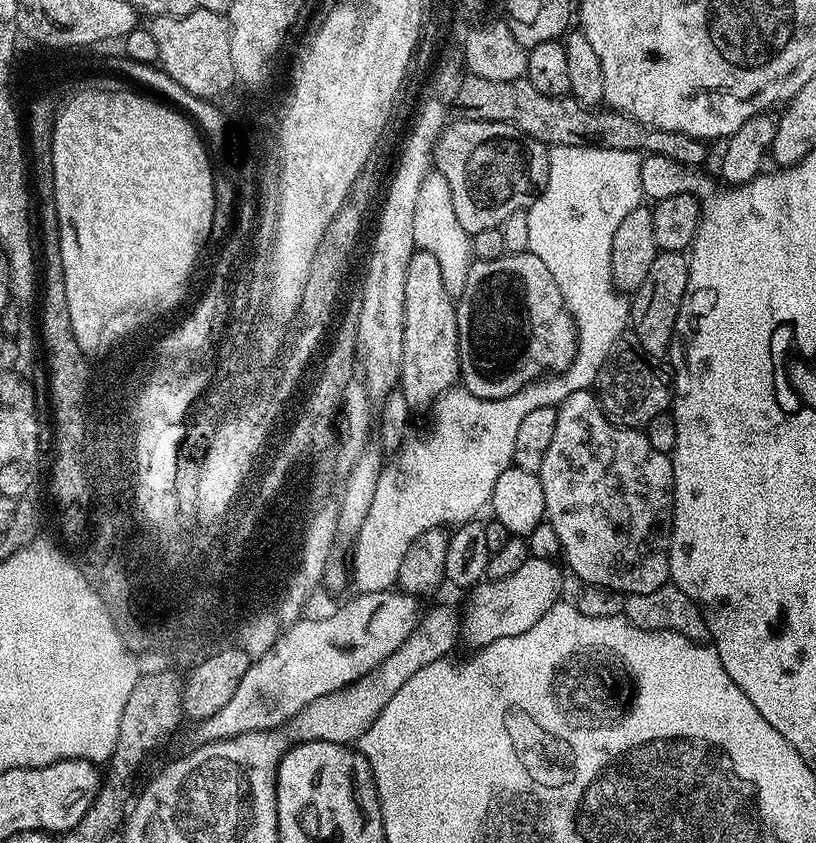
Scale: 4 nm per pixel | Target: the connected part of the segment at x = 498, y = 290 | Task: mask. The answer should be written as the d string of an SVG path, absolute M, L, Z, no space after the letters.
M514 252L505 254L497 260L476 260L473 263L469 276L466 278L466 290L455 301L456 305L456 325L458 326L458 350L460 351L460 380L462 386L471 396L477 396L483 400L501 400L516 396L532 383L533 380L541 379L545 374L559 374L567 371L576 358L578 345L578 325L572 320L572 315L568 313L568 308L564 304L562 294L542 258L538 258L533 252Z

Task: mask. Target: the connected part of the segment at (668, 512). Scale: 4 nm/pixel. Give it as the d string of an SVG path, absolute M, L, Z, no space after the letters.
M595 391L575 392L570 394L556 408L558 422L554 426L554 439L546 450L546 458L542 458L542 466L539 470L539 478L542 482L542 494L544 495L544 515L546 523L554 526L554 534L558 534L558 542L562 553L563 563L568 563L567 571L577 576L581 585L593 584L599 588L609 588L612 592L627 594L650 594L650 590L658 590L669 583L670 562L668 561L668 547L672 537L672 507L674 506L674 470L672 458L669 453L654 450L650 446L647 435L643 431L634 428L621 428L619 424L612 423L604 409L600 407L599 399Z

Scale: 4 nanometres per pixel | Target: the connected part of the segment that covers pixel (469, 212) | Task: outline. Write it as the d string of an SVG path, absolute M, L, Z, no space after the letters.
M456 118L445 127L436 144L434 153L435 171L450 182L450 198L454 198L454 214L462 230L470 234L478 230L499 228L510 214L532 207L540 196L540 191L548 181L549 149L542 142L531 140L523 132L509 124L499 124L489 120L466 120Z

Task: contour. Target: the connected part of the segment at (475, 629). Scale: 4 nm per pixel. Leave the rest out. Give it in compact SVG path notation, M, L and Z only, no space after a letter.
M530 558L526 566L510 574L510 578L481 583L471 593L473 608L466 618L466 640L476 648L486 648L495 640L511 640L518 634L526 634L526 630L537 624L561 599L565 573L562 568L560 573L559 567L556 560Z

